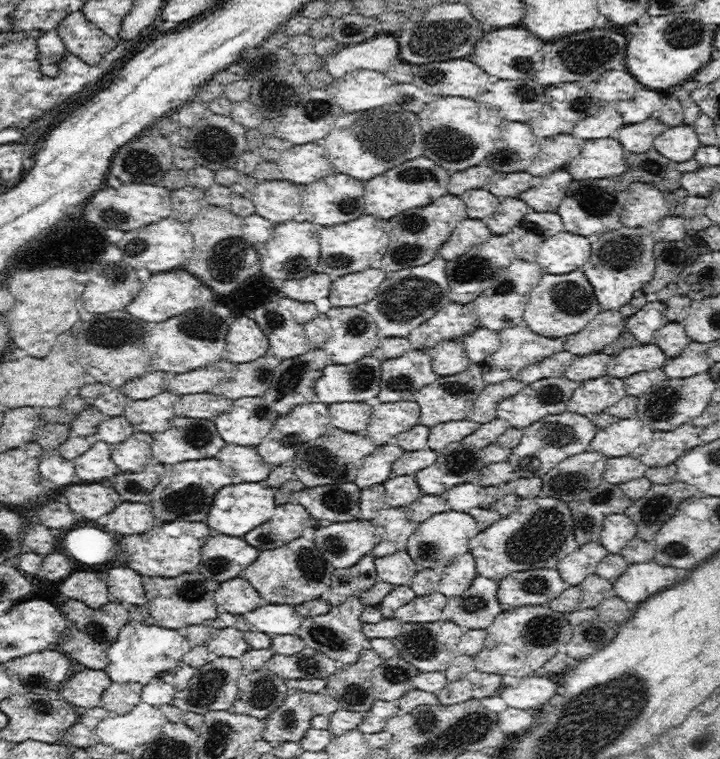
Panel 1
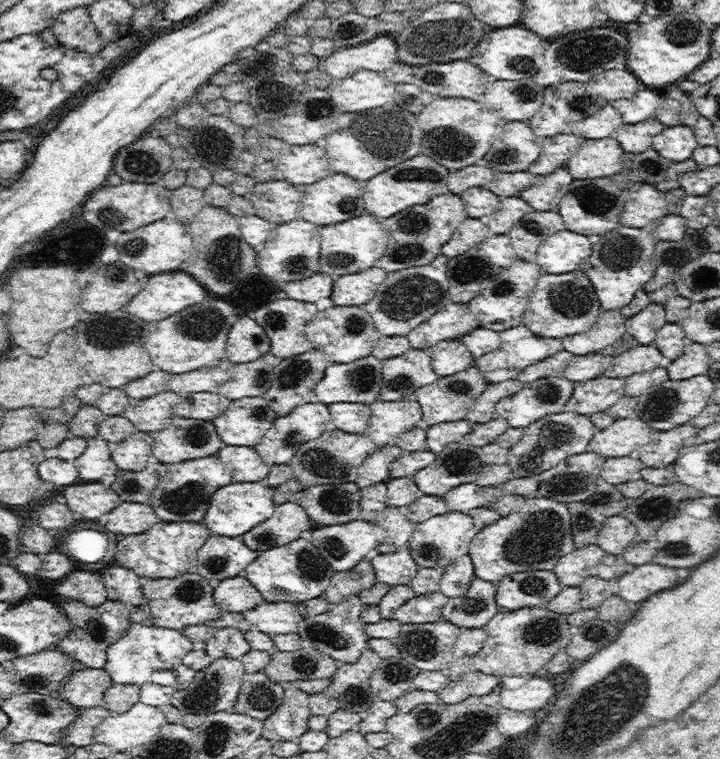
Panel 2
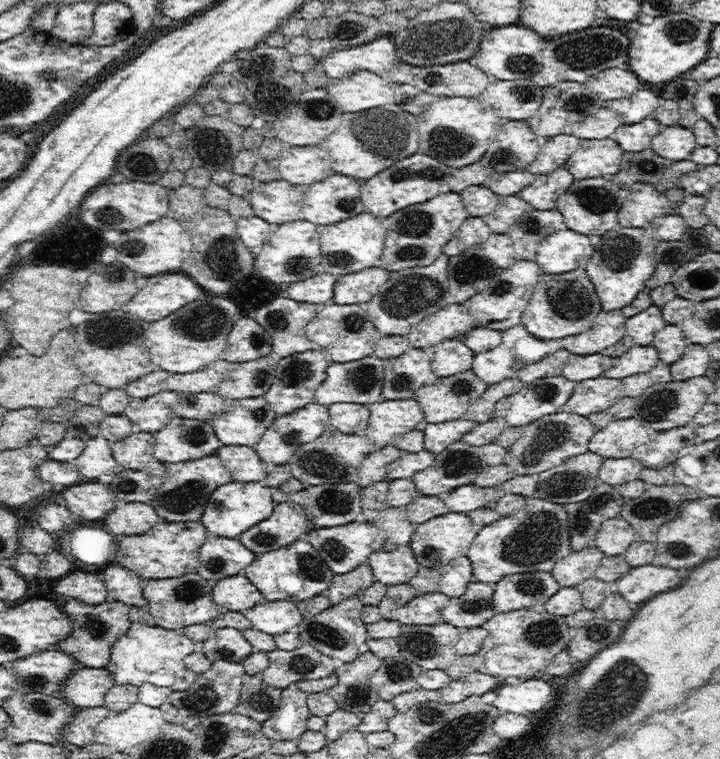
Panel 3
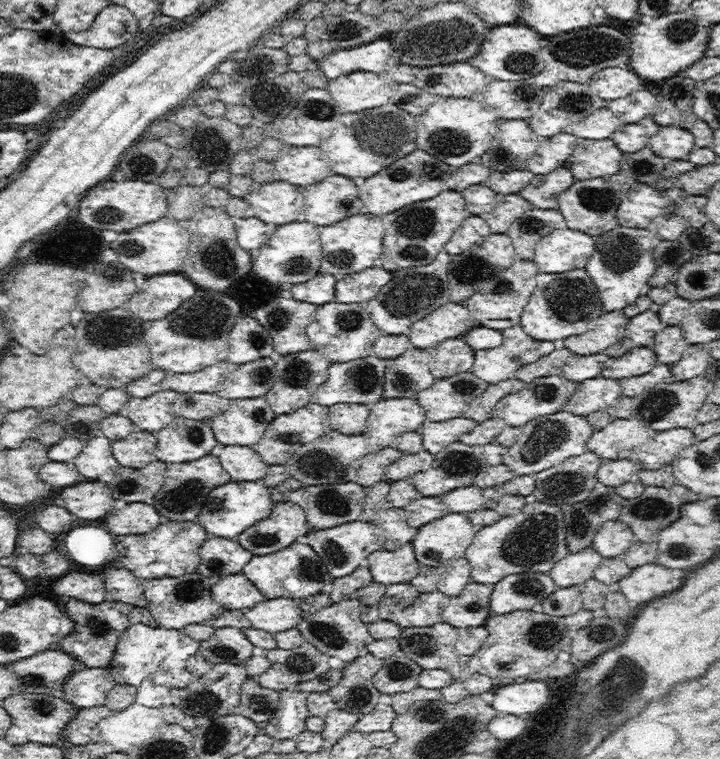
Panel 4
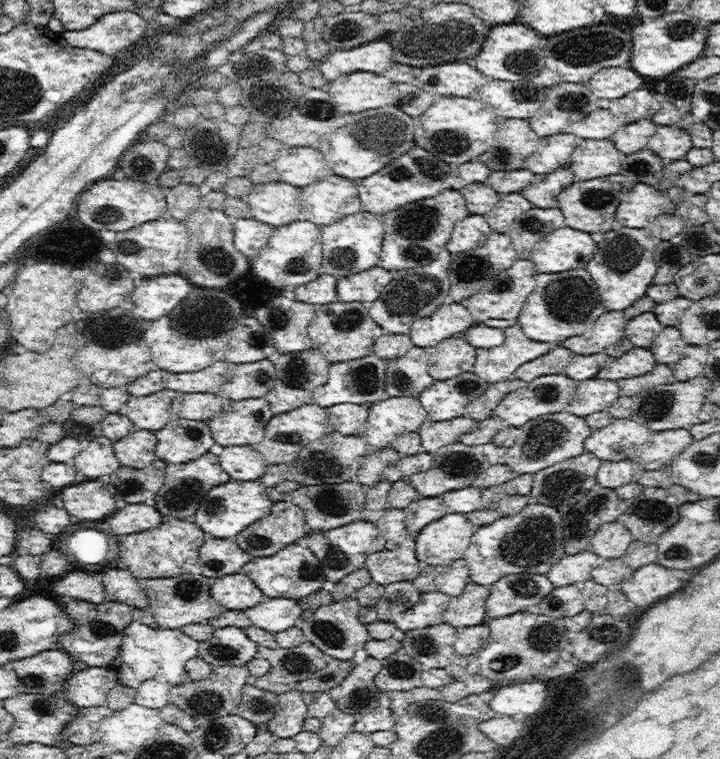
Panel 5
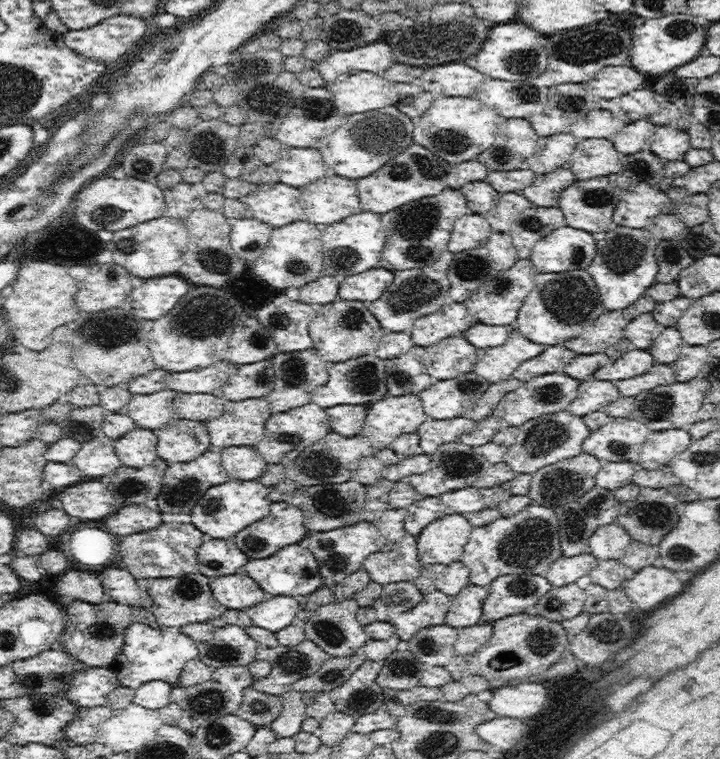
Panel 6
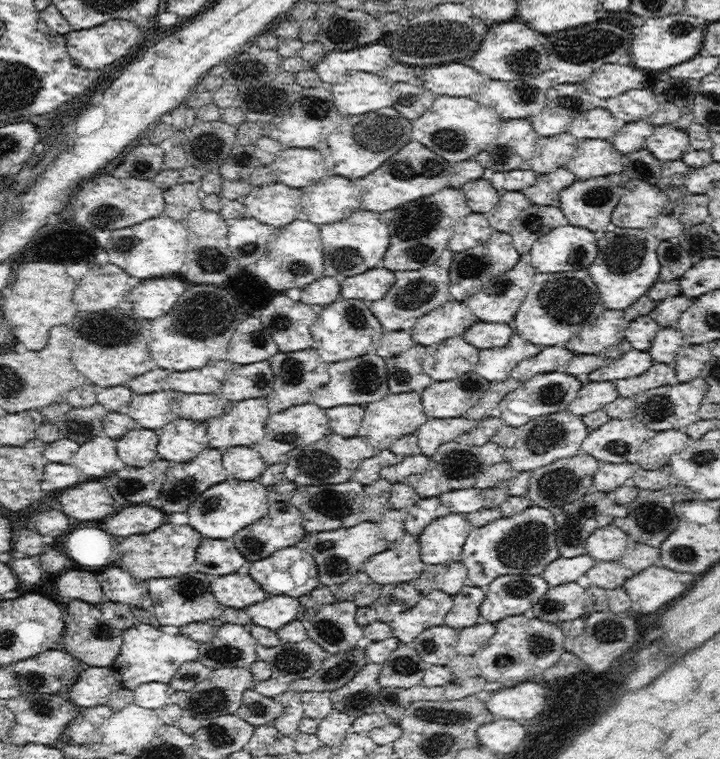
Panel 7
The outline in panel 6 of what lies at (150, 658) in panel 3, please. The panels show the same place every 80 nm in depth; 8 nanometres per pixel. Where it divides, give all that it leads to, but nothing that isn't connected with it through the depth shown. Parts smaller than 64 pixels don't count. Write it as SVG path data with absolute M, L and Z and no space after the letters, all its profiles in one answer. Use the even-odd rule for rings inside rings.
M132 622L123 633L122 650L108 667L116 673L122 687L132 688L134 691L150 680L163 680L163 682L170 682L170 685L176 686L184 664L192 658L199 658L197 644L191 636L182 632L169 632L168 628L160 624L148 626L142 622L138 624Z

